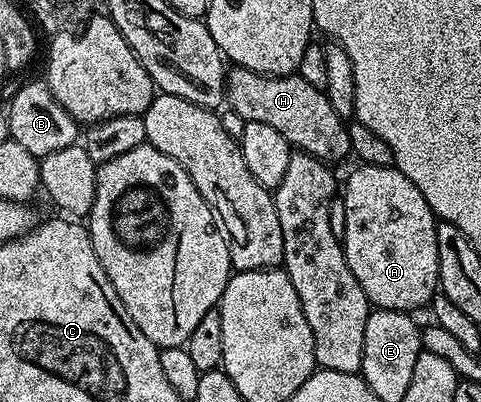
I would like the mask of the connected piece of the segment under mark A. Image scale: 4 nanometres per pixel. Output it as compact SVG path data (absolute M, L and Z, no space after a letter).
M360 165L357 168L357 171L349 173L348 184L345 187L343 184L342 187L344 212L346 213L346 225L344 226L342 242L346 265L350 265L350 273L354 273L354 277L358 277L358 285L362 285L362 293L366 293L368 302L373 308L416 313L419 307L427 308L431 304L432 299L438 293L440 285L440 274L438 273L438 237L436 236L438 220L436 214L430 209L430 205L426 205L426 197L422 197L418 185L414 185L414 181L410 181L410 177L406 177L395 165L390 167L365 167Z

